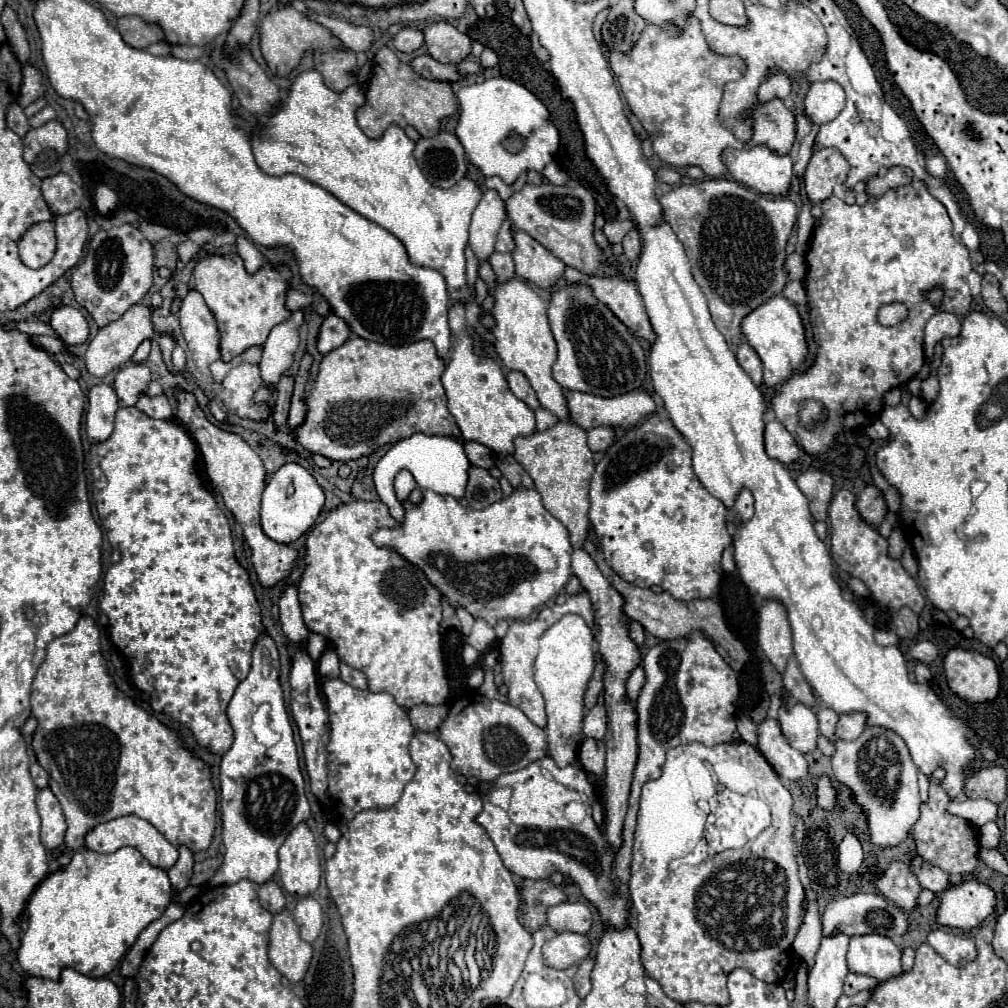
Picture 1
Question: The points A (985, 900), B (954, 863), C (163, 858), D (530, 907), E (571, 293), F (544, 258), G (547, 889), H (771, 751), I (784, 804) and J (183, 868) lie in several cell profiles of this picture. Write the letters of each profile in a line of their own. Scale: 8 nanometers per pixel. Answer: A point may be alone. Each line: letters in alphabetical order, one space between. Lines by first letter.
A
B
C
D G
E
F
H
I
J

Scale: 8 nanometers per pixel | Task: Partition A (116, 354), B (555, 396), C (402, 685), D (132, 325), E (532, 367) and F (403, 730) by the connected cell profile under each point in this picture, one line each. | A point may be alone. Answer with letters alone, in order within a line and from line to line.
A D
B E
C
F

